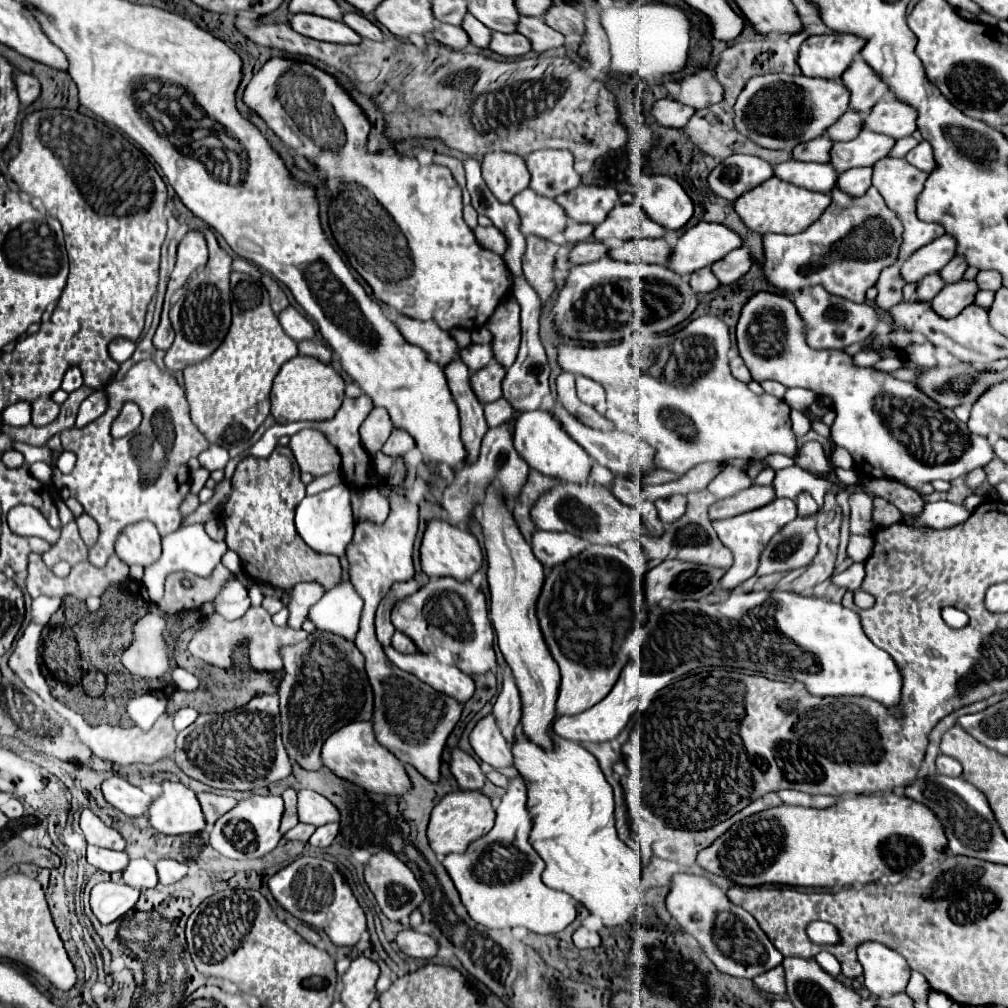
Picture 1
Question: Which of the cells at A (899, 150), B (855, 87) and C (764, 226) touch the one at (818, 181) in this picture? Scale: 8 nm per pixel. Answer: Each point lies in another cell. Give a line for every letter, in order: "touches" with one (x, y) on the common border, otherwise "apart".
A: apart
B: apart
C: touches (800, 187)

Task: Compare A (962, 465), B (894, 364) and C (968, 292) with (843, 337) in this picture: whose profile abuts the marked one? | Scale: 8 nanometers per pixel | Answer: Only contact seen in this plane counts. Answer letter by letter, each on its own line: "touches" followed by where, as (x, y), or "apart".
A: touches (803, 331)
B: apart
C: apart

